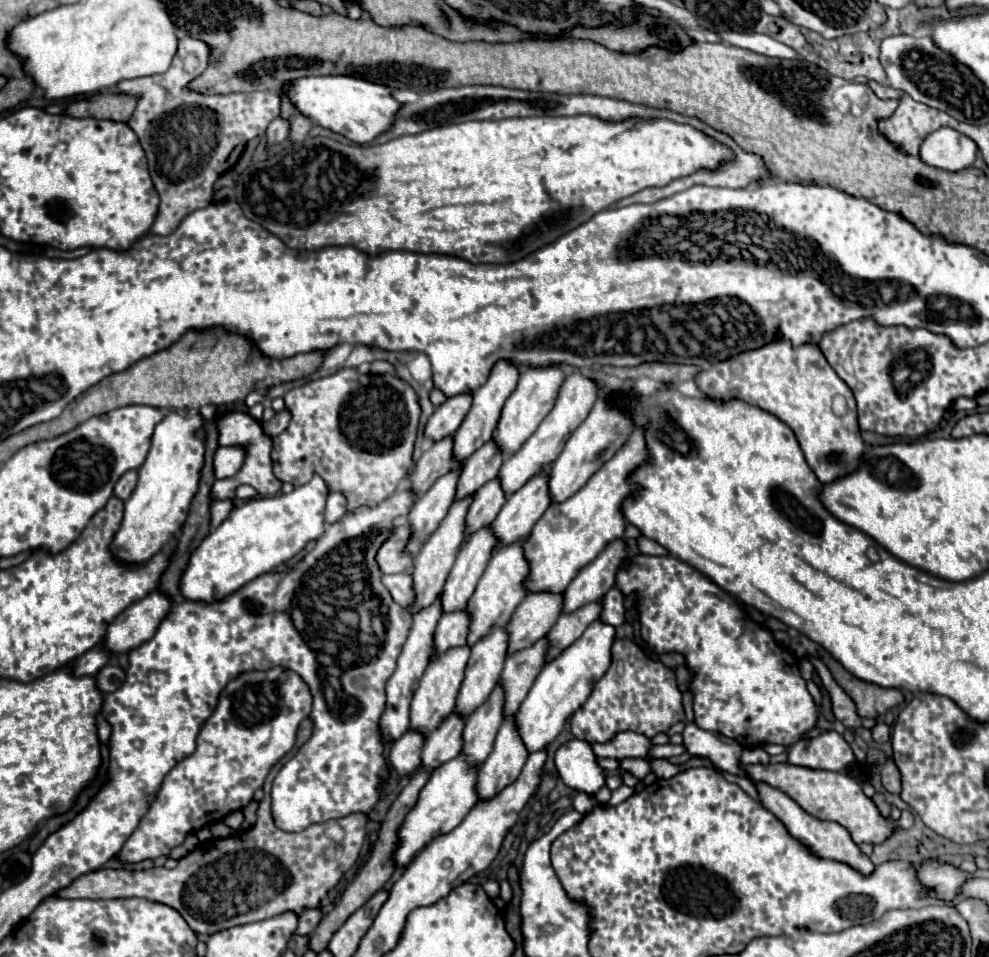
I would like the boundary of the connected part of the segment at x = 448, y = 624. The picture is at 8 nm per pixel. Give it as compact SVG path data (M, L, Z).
M466 610L444 614L436 626L436 650L432 658L436 658L436 654L444 654L444 650L464 646L466 634L468 634Z

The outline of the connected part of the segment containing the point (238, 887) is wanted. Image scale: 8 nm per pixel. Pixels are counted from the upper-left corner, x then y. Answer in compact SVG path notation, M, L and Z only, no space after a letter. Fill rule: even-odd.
M306 718L300 722L298 734L296 734L296 744L294 744L292 752L269 771L263 784L264 797L260 800L258 812L256 812L256 824L250 830L240 832L240 834L232 834L228 838L216 838L216 840L208 840L208 842L198 844L190 854L186 854L184 858L178 860L178 866L174 870L168 870L168 868L130 870L126 866L100 868L96 872L88 872L88 874L82 874L80 878L72 880L70 886L66 886L64 890L58 890L54 896L56 898L124 898L124 896L126 898L128 896L148 898L148 900L162 902L162 904L176 908L186 918L186 922L190 924L190 928L196 934L214 934L214 932L220 932L220 930L226 930L226 928L232 928L238 924L274 918L284 912L294 912L300 916L302 910L306 910L306 908L318 908L322 898L340 882L340 878L358 860L362 842L366 838L368 818L366 818L366 814L354 812L354 814L348 814L340 820L332 820L344 830L342 840L338 840L338 842L334 842L328 836L328 822L312 824L302 834L288 834L288 832L274 826L274 820L270 816L272 783L285 760L288 760L310 738L310 732L312 732L312 722ZM326 850L330 850L330 860L326 860L326 856L324 856Z

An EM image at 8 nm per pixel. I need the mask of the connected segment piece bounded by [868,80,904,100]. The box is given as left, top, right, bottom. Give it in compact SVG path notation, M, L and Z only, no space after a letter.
M870 80L868 86L870 86L872 92L874 92L878 98L882 98L882 100L886 100L886 98L900 98L900 96L904 94L902 90L894 90L894 88L884 86L884 84L878 84L878 82L874 82L874 80Z

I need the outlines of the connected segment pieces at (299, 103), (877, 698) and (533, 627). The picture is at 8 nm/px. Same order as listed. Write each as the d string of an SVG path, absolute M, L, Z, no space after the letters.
M308 76L296 82L288 82L284 90L294 106L312 122L332 132L338 132L358 144L372 142L380 134L384 134L384 130L392 126L396 110L400 110L402 106L402 102L392 98L392 90L388 86L380 86L364 78L352 76Z
M818 648L818 656L830 668L834 680L842 686L842 690L854 700L856 710L862 718L876 718L880 714L880 710L886 712L888 708L904 702L904 696L902 696L900 690L880 688L876 684L858 680L848 670L844 670L844 666L840 666L840 662L836 662L826 650Z
M528 594L506 624L506 654L512 656L516 650L524 650L524 646L532 646L532 642L544 638L560 616L560 606L562 594Z

